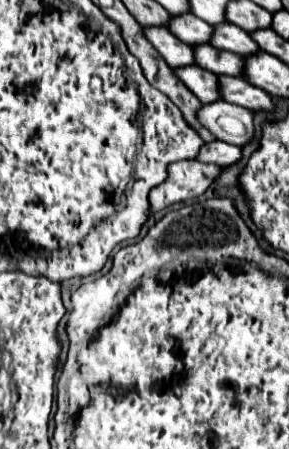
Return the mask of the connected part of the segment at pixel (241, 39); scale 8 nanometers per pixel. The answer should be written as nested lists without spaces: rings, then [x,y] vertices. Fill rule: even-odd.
[[[231,22],[219,24],[219,28],[215,28],[215,36],[211,38],[211,46],[219,48],[219,50],[233,52],[243,58],[259,52],[259,44],[251,38],[251,34],[243,32],[241,28],[235,28],[235,24],[231,24]]]

